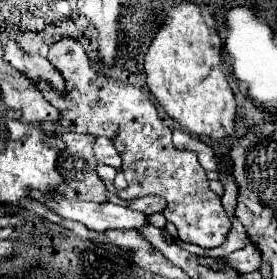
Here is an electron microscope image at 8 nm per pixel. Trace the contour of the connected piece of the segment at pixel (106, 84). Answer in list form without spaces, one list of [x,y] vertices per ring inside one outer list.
[[[62,38],[60,42],[52,44],[48,60],[64,76],[66,94],[60,96],[58,92],[52,92],[52,88],[48,88],[44,82],[36,84],[46,100],[60,110],[60,122],[42,124],[42,128],[50,132],[86,132],[112,140],[118,154],[122,156],[122,172],[128,180],[128,190],[118,192],[120,198],[136,200],[150,194],[164,196],[168,200],[164,216],[178,228],[178,234],[184,242],[204,248],[220,246],[230,230],[224,206],[210,190],[206,172],[200,166],[196,154],[190,150],[178,150],[172,144],[172,130],[162,124],[150,98],[134,84],[114,80],[98,68],[90,66],[86,52],[74,38]]]

